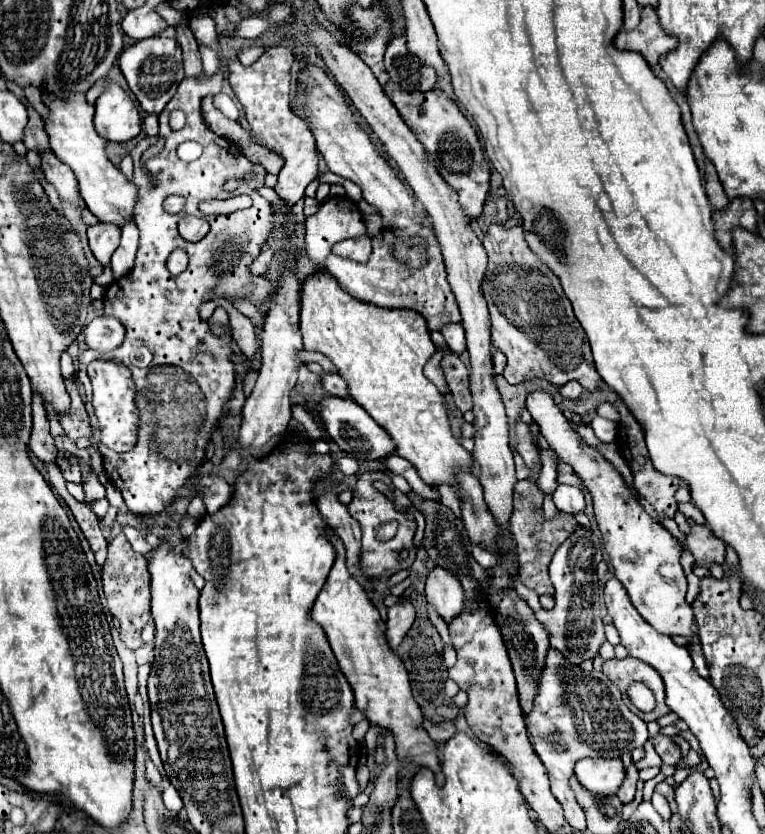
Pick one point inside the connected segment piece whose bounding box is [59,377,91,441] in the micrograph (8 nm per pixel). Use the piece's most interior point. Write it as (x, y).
(75, 422)

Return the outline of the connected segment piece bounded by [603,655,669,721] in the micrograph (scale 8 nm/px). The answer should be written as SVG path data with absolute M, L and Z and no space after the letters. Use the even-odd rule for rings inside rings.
M627 655L625 659L617 659L617 657L615 657L615 659L603 661L603 673L609 677L609 681L613 681L613 683L621 689L623 699L629 701L629 709L631 709L635 715L639 715L643 721L655 721L655 719L659 719L661 715L669 713L669 707L667 707L667 703L665 703L665 685L663 685L663 679L659 677L659 673L657 673L651 665L647 665L647 663L643 663L643 661ZM637 681L639 681L639 683L645 683L645 685L653 691L653 695L655 695L655 699L657 699L655 709L649 711L649 713L639 711L639 709L631 703L631 699L629 699L629 695L627 695L629 685L631 685L631 683L637 683Z

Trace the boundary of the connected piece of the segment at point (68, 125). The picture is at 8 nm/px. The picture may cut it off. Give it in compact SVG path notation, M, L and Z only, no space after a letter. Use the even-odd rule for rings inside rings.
M43 93L43 103L49 107L49 121L45 123L45 131L49 135L51 151L61 163L69 165L79 179L79 193L87 209L101 223L113 223L117 227L123 227L125 223L133 221L137 205L137 185L129 181L123 171L119 171L119 167L115 167L107 159L107 141L95 131L95 109L87 105L85 95L73 95L69 101L61 101L53 95Z

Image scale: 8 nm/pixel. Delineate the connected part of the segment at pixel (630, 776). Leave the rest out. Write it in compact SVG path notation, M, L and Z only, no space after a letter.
M629 765L627 767L627 777L623 781L623 785L619 787L617 791L617 797L621 799L621 803L631 803L635 799L635 785L637 785L637 779L639 779L639 773L635 769L635 765Z

